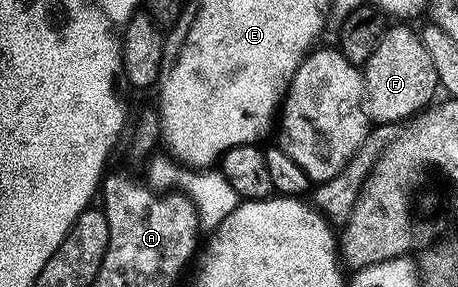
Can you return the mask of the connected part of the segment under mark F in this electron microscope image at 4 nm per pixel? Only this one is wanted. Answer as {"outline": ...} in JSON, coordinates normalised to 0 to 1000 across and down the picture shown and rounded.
{"outline":[[[852,84],[836,136],[828,136],[828,164],[819,164],[810,206],[793,230],[801,362],[812,404],[832,429],[878,429],[908,411],[959,324],[950,220],[941,220],[917,111],[884,87],[891,84]]]}

